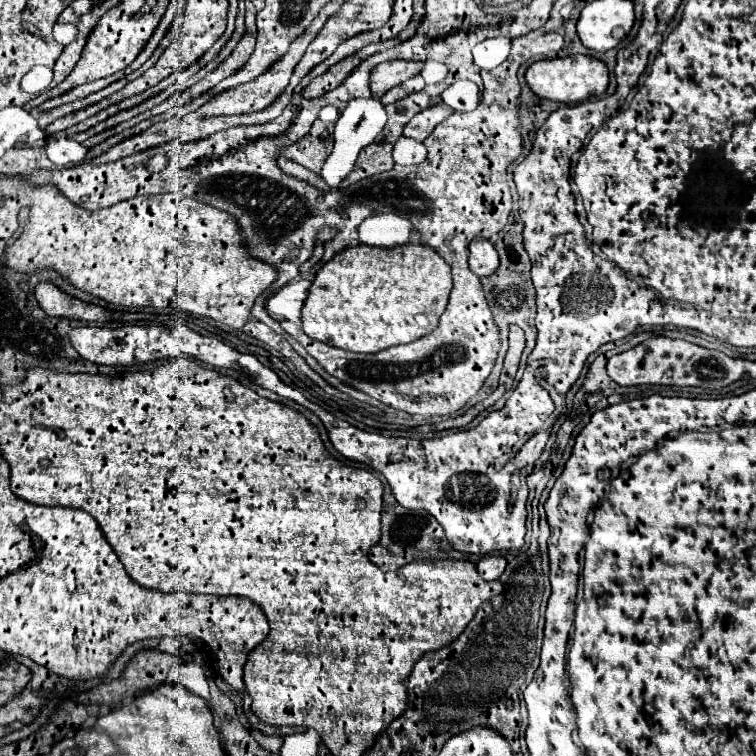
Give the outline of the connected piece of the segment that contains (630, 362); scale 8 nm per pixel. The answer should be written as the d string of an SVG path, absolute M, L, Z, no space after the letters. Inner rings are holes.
M649 338L635 348L611 356L607 362L607 374L619 386L641 386L641 384L665 384L665 386L699 386L705 390L725 388L751 374L753 362L741 358L729 358L723 352L707 350L685 340L671 338Z

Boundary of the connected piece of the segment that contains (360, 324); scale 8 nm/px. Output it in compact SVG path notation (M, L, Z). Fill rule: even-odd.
M349 246L319 268L301 310L303 332L343 350L373 354L429 334L439 324L449 292L451 266L429 246ZM417 316L425 316L427 326L421 326Z

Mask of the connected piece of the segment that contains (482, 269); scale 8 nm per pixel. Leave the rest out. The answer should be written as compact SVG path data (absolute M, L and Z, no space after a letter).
M477 238L469 244L469 268L477 276L489 276L499 266L499 254L487 238Z

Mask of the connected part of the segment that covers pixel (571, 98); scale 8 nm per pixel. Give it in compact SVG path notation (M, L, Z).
M575 54L575 56L567 56L567 58L541 60L541 62L531 64L525 72L525 80L527 80L529 88L539 98L565 102L565 104L575 104L575 102L583 102L583 100L601 96L607 90L607 84L609 84L609 70L597 58Z

